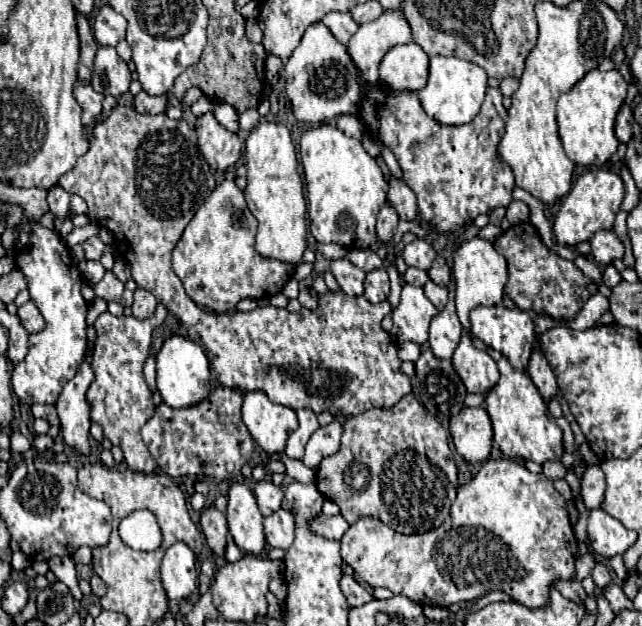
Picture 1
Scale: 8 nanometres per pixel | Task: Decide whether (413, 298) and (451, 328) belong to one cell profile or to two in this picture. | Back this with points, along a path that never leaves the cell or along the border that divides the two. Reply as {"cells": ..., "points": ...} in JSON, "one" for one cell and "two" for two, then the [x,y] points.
{"cells":"two","points":[[427,346],[431,321],[433,320],[433,317],[435,317],[435,315],[438,315],[440,312]]}

